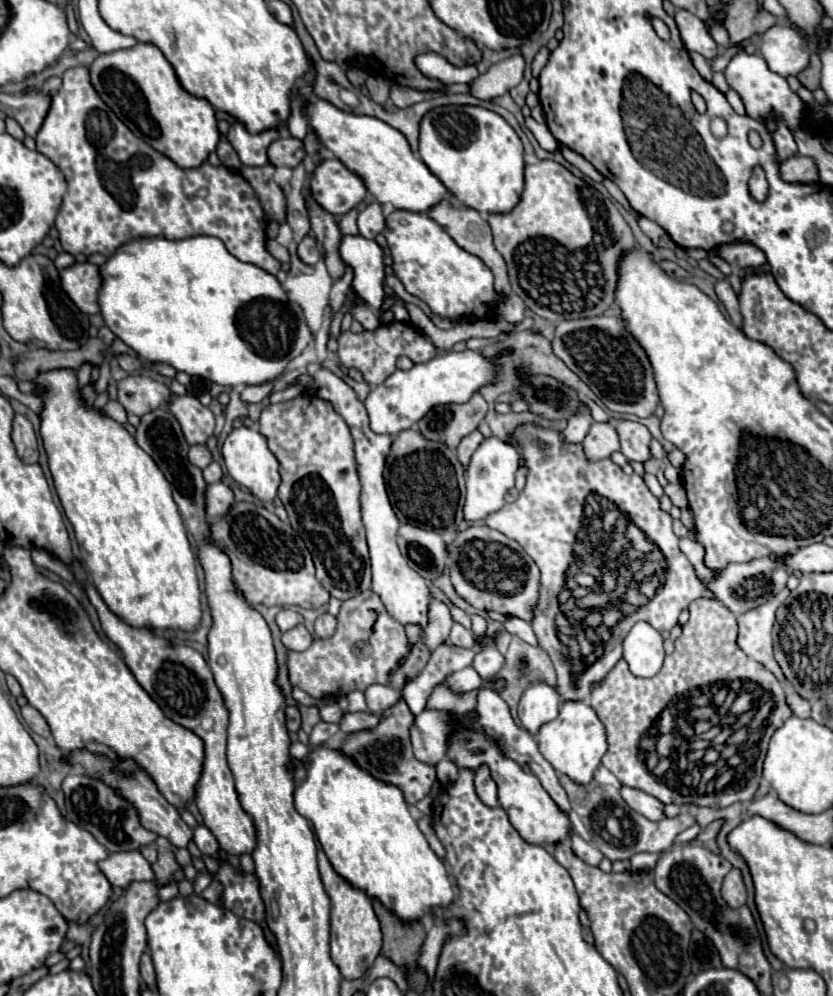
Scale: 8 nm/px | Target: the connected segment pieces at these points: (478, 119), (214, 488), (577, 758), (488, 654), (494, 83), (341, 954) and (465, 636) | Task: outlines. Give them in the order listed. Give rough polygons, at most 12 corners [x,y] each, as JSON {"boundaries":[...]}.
{"boundaries":[[[483,107],[421,121],[419,155],[457,201],[511,213],[521,139]],[[219,481],[209,485],[207,513],[219,519],[235,503],[233,489]],[[583,701],[561,703],[537,735],[541,755],[589,785],[607,753],[605,729]],[[495,647],[479,651],[473,667],[491,683],[505,659]],[[521,55],[495,63],[469,83],[481,101],[521,83]],[[319,849],[331,899],[331,959],[359,979],[381,953],[371,899]],[[454,623],[450,642],[458,647],[474,646],[472,633]]]}

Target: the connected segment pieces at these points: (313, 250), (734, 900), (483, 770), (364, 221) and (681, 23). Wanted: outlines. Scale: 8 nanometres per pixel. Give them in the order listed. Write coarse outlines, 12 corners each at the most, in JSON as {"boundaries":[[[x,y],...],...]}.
{"boundaries":[[[313,235],[299,243],[297,255],[303,263],[315,265],[321,247]],[[739,869],[723,881],[721,897],[731,909],[745,905],[747,891]],[[487,765],[475,771],[479,799],[497,807],[497,783]],[[377,201],[359,213],[357,225],[365,239],[375,239],[385,227]],[[685,9],[675,23],[689,51],[717,55],[705,23]]]}

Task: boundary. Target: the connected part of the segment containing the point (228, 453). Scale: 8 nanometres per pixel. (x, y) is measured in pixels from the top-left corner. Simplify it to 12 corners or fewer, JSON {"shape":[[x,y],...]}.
{"shape":[[249,427],[229,433],[229,475],[259,501],[279,491],[279,461]]}

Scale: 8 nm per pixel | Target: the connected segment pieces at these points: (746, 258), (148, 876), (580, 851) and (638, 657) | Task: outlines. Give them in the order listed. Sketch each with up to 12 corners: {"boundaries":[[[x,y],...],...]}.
{"boundaries":[[[749,241],[719,247],[733,267],[759,267],[765,253]],[[137,853],[99,861],[111,885],[127,889],[153,881],[151,863]],[[571,835],[571,847],[587,865],[599,865],[603,853]],[[645,621],[623,639],[635,677],[661,669],[663,639]]]}

